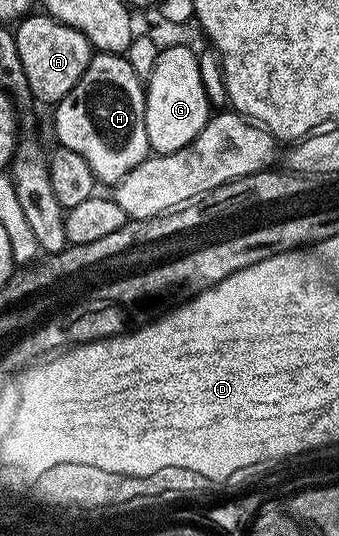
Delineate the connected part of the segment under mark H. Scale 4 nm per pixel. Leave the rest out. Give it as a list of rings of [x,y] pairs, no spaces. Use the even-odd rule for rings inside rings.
[[[92,54],[81,81],[54,108],[58,142],[73,153],[81,153],[100,184],[119,183],[151,151],[145,133],[145,83],[127,58],[126,54]]]

